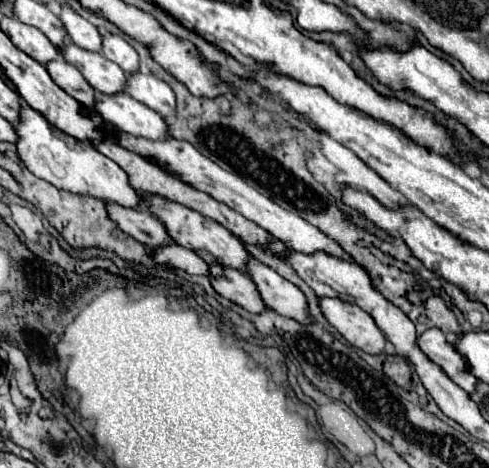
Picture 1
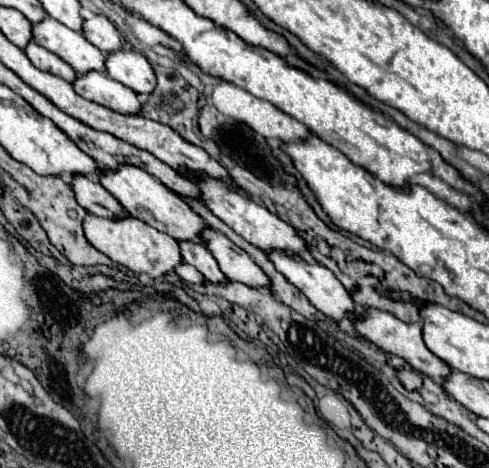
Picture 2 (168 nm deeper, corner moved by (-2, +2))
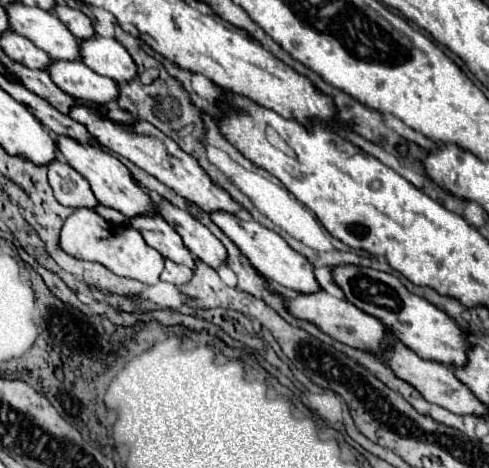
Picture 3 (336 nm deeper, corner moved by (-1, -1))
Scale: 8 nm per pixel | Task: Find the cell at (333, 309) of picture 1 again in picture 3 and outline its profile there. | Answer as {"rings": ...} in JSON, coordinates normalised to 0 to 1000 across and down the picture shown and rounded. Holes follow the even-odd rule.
{"rings":[[[438,453],[438,457],[429,457],[429,466],[495,534],[495,543],[507,547],[515,568],[536,590],[544,590],[544,594],[560,598],[564,607],[593,615],[601,624],[650,624],[650,598],[642,590],[642,564],[626,547],[605,538],[597,526],[589,526],[589,517],[573,500],[564,500],[560,491],[548,491],[544,483],[528,479],[524,470],[474,462],[462,453]]]}

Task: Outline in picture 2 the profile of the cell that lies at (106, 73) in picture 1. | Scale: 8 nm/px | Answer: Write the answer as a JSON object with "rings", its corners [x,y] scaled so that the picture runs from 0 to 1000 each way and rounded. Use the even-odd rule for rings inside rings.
{"rings":[[[108,36],[67,49],[67,88],[141,135],[153,156],[211,152],[211,113],[194,105],[166,71],[133,58]]]}

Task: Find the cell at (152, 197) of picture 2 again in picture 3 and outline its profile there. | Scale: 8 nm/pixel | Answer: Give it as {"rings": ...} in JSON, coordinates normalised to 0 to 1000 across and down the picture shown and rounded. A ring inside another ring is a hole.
{"rings":[[[123,291],[115,299],[115,308],[119,308],[123,333],[131,333],[135,346],[184,389],[188,410],[209,440],[225,440],[225,444],[249,453],[262,466],[290,462],[290,457],[323,457],[323,444],[315,444],[311,419],[274,385],[270,368],[233,329],[213,325],[213,316],[196,316],[196,312],[184,312],[184,308],[164,308],[164,303],[155,303],[147,295],[135,295],[135,291]]]}

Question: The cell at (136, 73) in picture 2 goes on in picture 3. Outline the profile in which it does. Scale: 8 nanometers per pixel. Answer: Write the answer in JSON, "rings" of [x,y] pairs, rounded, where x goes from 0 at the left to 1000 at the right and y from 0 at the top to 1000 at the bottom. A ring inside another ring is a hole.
{"rings":[[[196,73],[184,85],[168,85],[164,107],[168,132],[184,150],[229,167],[241,179],[258,179],[258,171],[274,171],[274,162],[282,158],[278,132],[262,115],[262,107],[233,81]]]}

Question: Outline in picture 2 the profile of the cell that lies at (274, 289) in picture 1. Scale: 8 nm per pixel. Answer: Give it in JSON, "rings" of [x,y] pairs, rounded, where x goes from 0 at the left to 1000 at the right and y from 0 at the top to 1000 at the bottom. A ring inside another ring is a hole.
{"rings":[[[419,485],[407,502],[411,502],[419,528],[440,549],[440,558],[460,592],[468,592],[472,600],[501,605],[501,609],[521,609],[530,618],[534,613],[542,618],[554,609],[546,588],[509,553],[509,545],[497,532],[489,532],[481,519],[472,519],[456,498]]]}

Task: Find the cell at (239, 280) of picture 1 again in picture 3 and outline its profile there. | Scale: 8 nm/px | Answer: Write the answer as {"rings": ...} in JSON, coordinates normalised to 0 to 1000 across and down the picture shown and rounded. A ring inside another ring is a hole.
{"rings":[[[278,462],[266,470],[266,483],[278,487],[294,504],[299,521],[319,530],[335,551],[384,573],[401,573],[401,547],[380,530],[380,521],[372,521],[364,496],[356,496],[356,487],[348,487],[331,462]]]}

